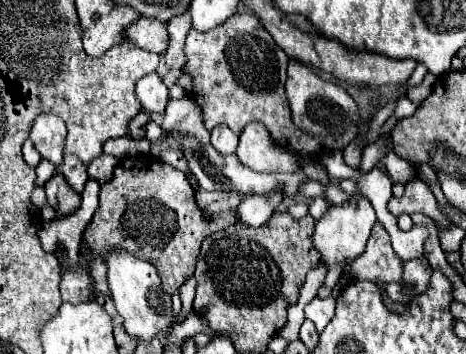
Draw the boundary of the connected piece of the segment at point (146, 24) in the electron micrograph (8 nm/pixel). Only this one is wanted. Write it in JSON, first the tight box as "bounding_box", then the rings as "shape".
{"bounding_box":[125,18,169,54],"shape":[[[139,18],[135,24],[131,24],[127,28],[125,38],[133,40],[139,48],[145,48],[145,50],[157,52],[157,54],[163,54],[169,44],[167,24],[159,22],[155,18]]]}

